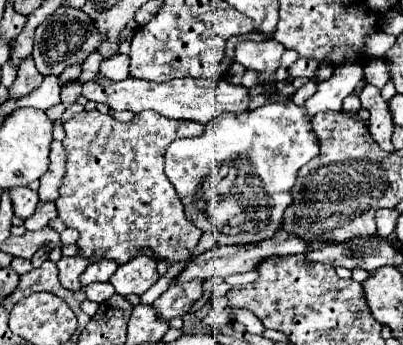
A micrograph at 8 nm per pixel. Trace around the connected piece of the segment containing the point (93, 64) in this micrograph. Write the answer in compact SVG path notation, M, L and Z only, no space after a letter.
M95 50L91 56L87 56L87 60L81 64L81 76L79 76L79 80L81 82L87 82L87 80L97 80L97 82L101 82L99 78L97 78L97 72L99 72L99 64L103 62L103 54L99 52L99 50Z

